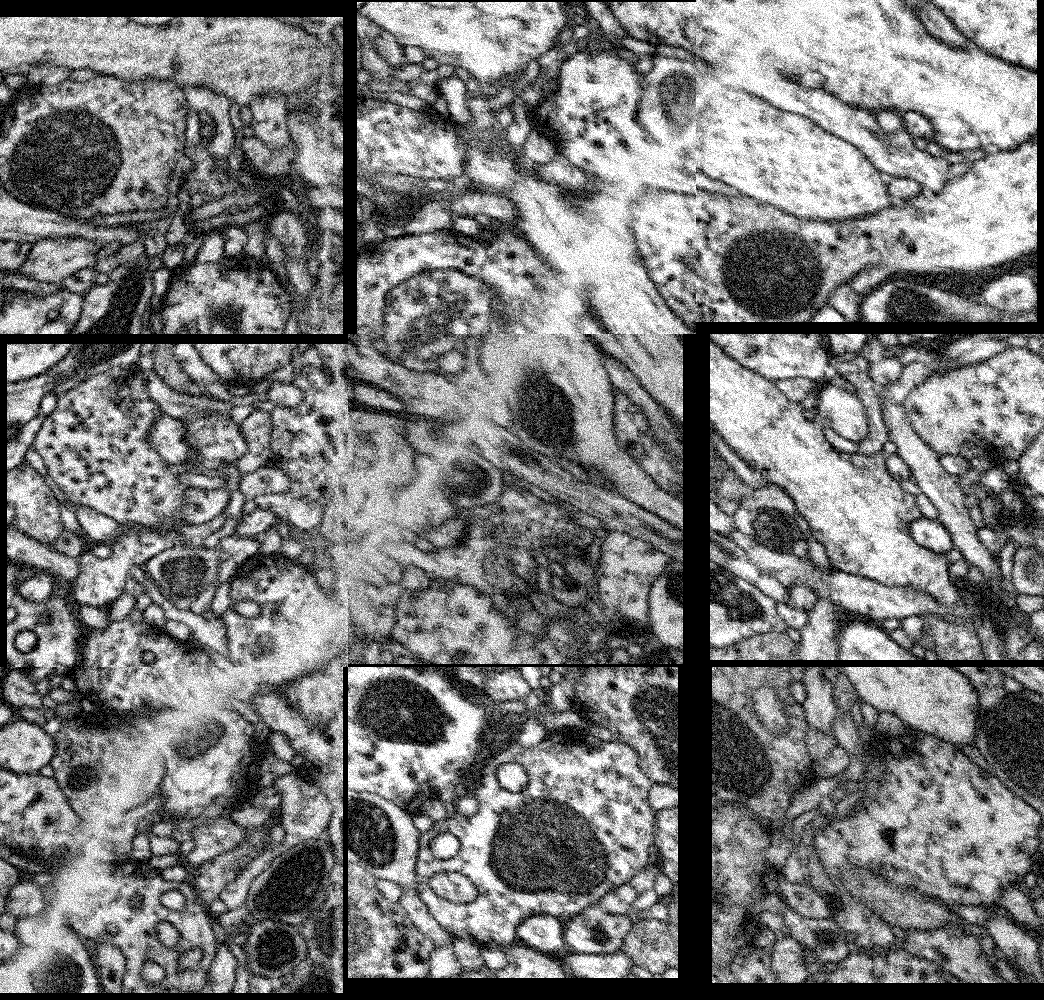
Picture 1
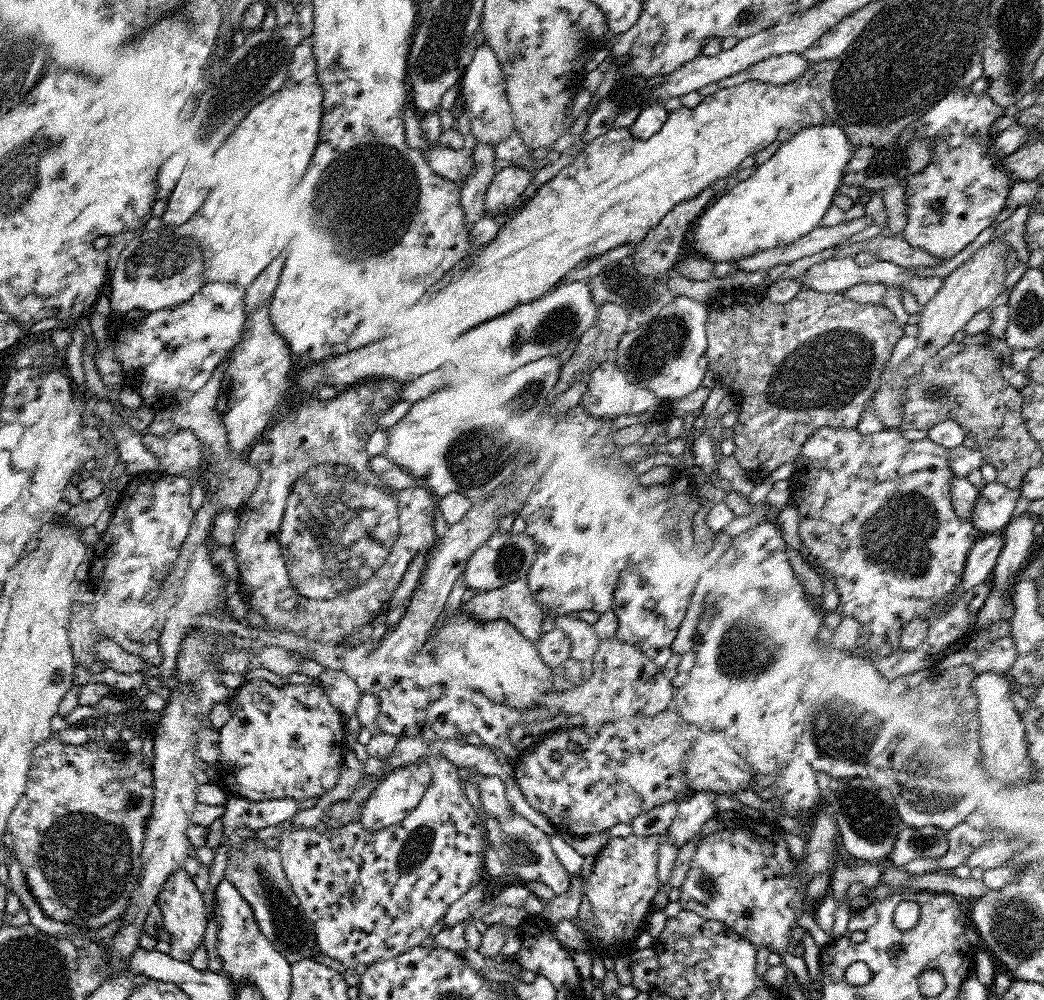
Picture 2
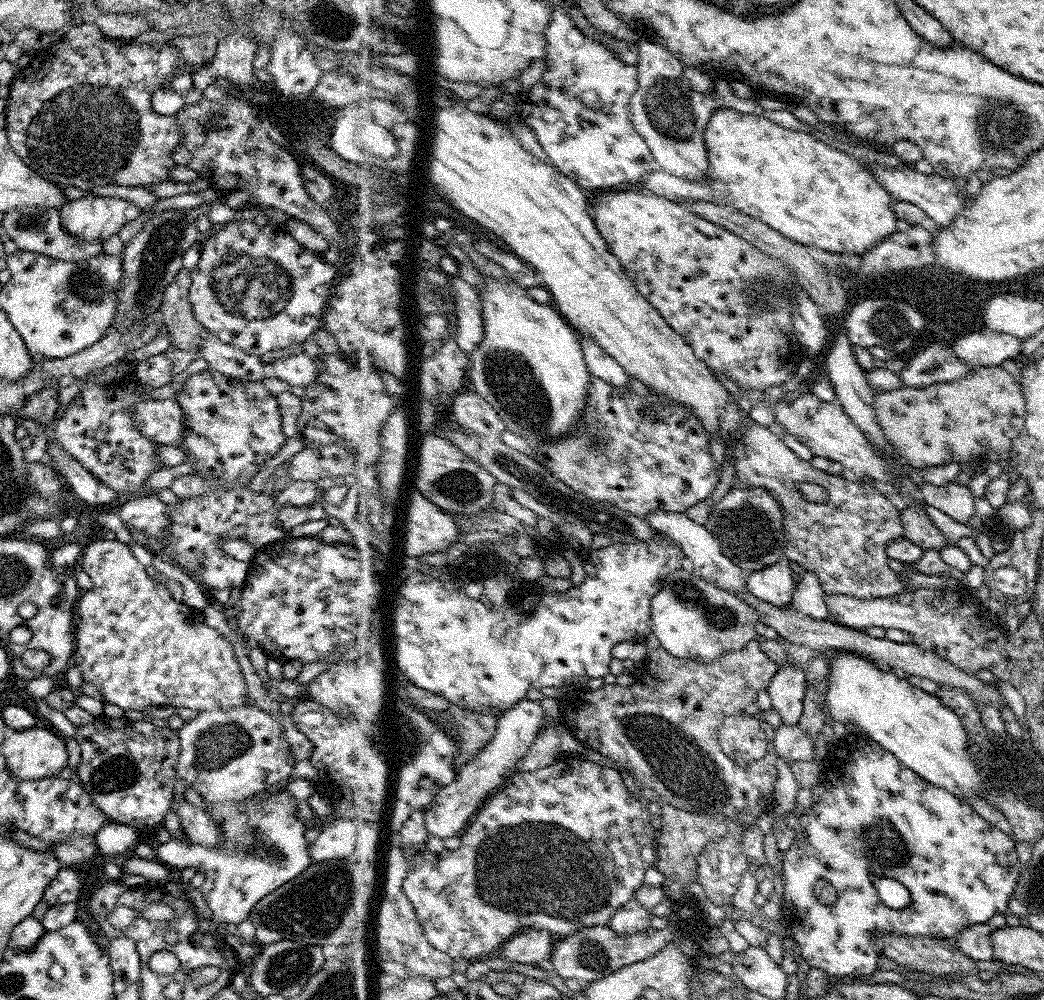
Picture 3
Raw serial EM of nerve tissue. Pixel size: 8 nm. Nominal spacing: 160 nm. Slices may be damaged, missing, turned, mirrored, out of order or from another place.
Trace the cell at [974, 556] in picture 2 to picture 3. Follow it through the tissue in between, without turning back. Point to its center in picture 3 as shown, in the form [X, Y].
[532, 946]

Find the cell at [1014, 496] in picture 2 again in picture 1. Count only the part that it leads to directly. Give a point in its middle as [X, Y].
[595, 932]

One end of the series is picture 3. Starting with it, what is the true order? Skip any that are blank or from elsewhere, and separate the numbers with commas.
3, 1, 2

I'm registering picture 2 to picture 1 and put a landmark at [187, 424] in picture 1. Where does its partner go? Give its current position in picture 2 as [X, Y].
[366, 813]

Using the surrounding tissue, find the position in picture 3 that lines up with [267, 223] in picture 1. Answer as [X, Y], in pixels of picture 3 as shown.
[300, 201]

